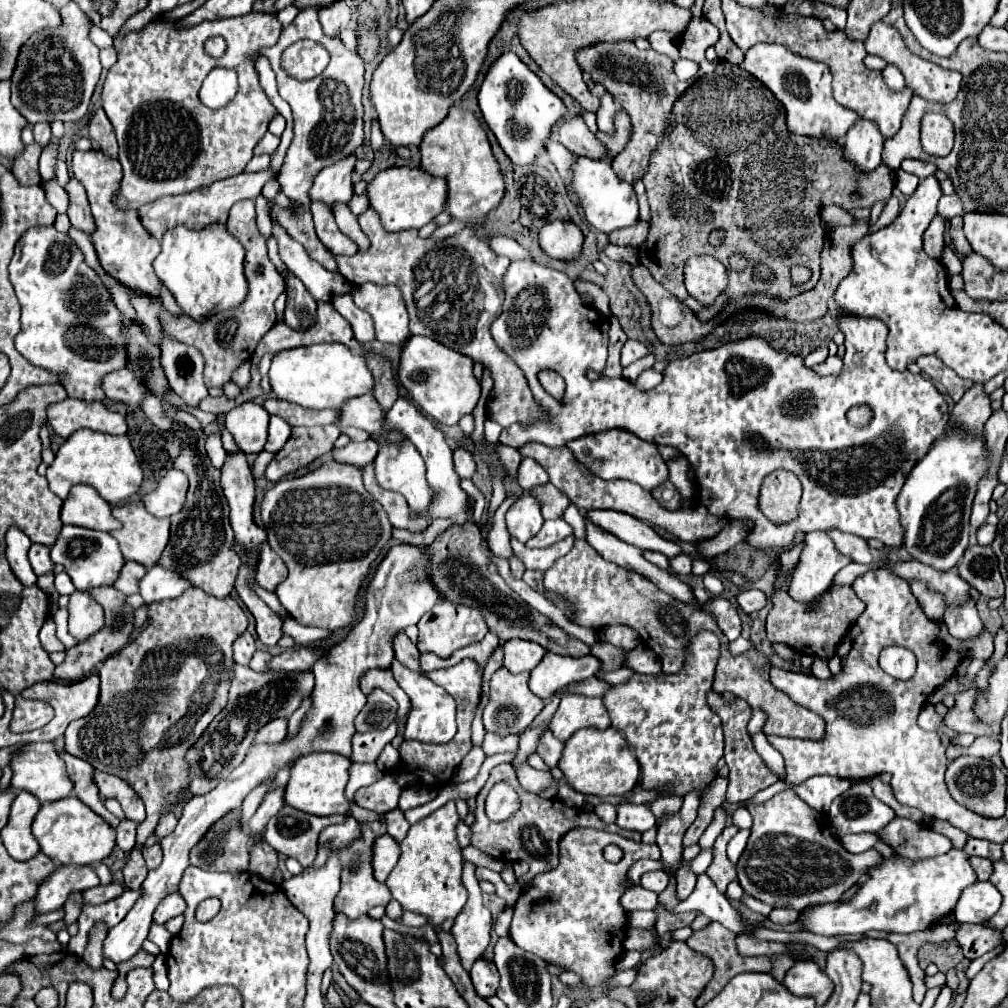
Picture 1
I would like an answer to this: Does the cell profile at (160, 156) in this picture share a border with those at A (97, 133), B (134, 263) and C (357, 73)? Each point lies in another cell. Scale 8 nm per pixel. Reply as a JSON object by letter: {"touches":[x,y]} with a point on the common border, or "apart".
{"A":{"touches":[113,129]},"B":{"touches":[118,189]},"C":{"touches":[273,45]}}

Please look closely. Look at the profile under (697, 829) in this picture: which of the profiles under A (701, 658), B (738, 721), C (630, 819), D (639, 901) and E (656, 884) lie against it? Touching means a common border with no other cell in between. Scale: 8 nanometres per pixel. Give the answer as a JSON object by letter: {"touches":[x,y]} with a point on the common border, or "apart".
{"A":{"touches":[708,784]},"B":{"touches":[725,789]},"C":"apart","D":"apart","E":"apart"}

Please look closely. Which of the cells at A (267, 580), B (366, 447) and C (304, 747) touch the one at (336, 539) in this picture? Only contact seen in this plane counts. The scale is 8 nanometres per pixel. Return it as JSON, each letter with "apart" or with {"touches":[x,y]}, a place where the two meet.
{"A":{"touches":[281,560]},"B":{"touches":[346,464]},"C":{"touches":[370,571]}}

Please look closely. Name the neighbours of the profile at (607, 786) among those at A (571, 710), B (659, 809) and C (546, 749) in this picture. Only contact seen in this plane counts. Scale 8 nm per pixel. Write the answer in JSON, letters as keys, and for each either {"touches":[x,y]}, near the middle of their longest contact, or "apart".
{"A":{"touches":[588,727]},"B":"apart","C":{"touches":[561,753]}}

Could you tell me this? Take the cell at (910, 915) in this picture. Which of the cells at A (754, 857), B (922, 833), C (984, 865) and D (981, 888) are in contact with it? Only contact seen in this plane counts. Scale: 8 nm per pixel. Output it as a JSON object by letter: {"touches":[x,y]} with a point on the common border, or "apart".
{"A":{"touches":[828,903]},"B":{"touches":[926,857]},"C":{"touches":[972,868]},"D":{"touches":[961,893]}}

